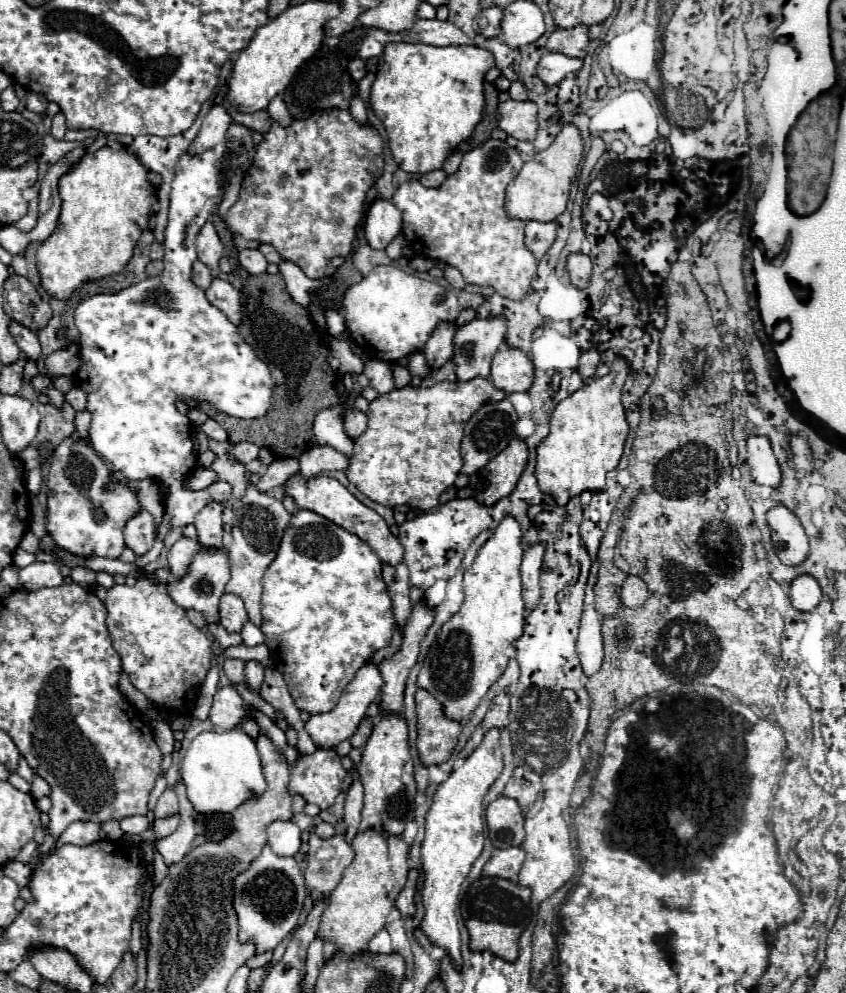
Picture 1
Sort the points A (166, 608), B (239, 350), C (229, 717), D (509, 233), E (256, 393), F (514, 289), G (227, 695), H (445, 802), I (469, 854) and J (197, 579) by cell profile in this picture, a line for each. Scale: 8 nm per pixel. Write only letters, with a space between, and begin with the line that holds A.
A
B E
C G
D F
H I
J

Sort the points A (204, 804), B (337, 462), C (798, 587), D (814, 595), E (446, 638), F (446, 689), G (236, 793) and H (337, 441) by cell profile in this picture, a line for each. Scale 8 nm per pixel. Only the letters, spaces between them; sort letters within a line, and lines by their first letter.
A G
B
C D
E F
H

